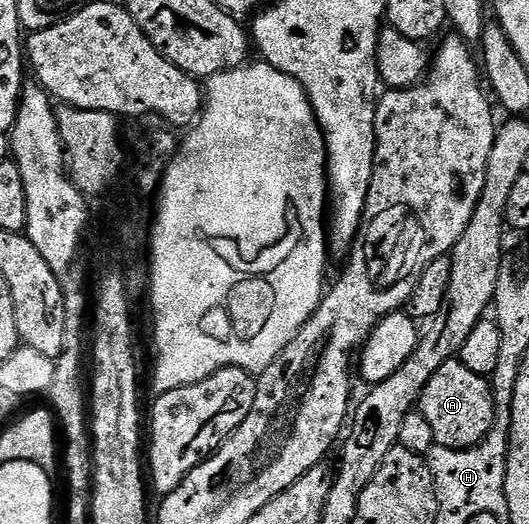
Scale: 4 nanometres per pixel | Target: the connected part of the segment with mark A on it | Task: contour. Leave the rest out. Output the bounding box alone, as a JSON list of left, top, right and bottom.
[418,359,496,451]

